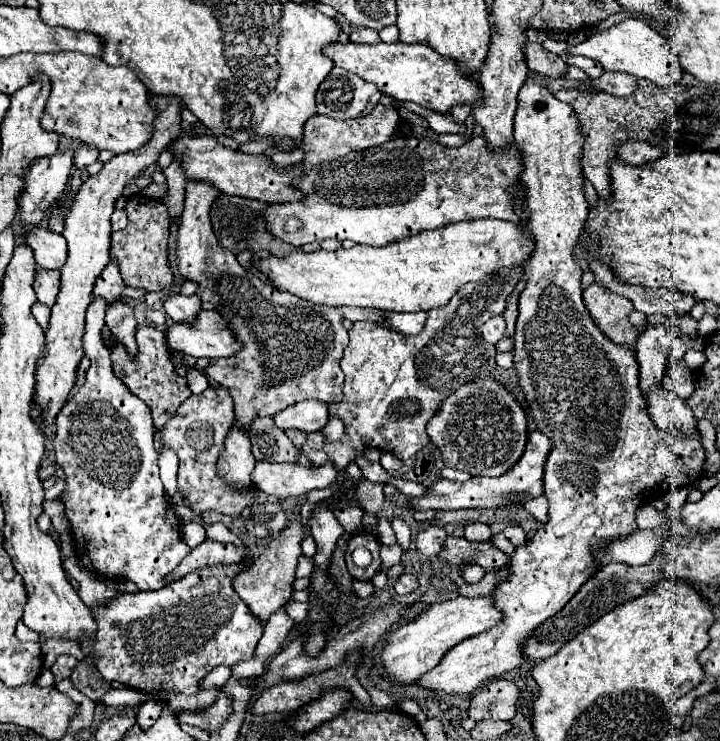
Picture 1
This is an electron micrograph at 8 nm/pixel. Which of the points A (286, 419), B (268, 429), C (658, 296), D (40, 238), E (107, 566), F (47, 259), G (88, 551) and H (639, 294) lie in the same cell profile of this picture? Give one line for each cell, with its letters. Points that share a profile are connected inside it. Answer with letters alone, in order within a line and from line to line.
A
B
C H
D F
E G

